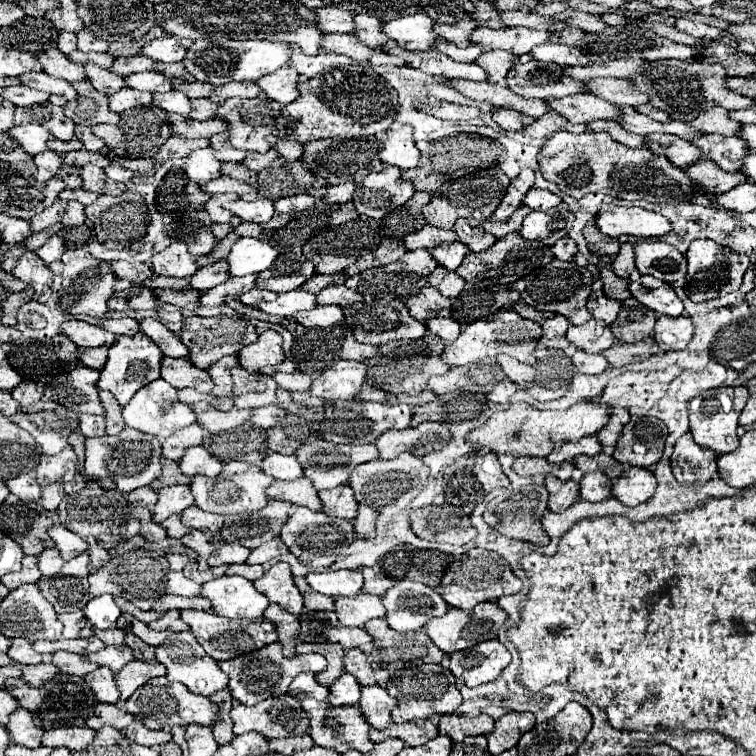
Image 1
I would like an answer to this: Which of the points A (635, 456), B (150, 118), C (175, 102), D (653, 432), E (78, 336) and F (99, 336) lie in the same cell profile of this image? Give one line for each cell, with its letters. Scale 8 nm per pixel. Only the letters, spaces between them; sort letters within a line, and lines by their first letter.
A D
B
C
E F

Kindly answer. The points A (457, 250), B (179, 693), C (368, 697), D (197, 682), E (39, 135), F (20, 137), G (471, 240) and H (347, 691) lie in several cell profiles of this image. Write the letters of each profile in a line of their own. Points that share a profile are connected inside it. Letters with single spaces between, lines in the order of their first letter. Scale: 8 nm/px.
A
B
C
D
E F
G
H

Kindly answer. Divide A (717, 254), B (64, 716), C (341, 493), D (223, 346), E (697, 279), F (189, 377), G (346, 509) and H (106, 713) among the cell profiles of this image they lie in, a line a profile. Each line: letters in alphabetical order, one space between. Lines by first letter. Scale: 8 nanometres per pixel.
A E
B
C G
D
F
H

